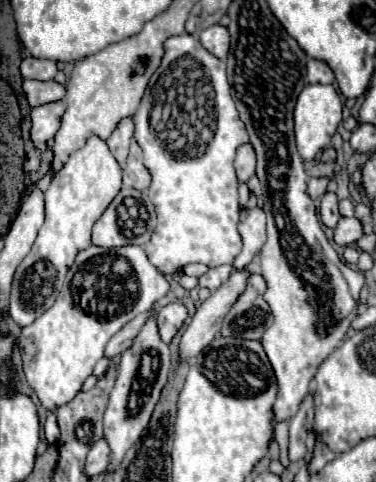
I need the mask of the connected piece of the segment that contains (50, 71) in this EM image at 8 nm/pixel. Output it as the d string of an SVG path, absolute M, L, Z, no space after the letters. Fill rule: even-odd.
M25 56L21 62L21 76L31 80L53 80L57 74L57 66L53 60L39 60L33 56Z

